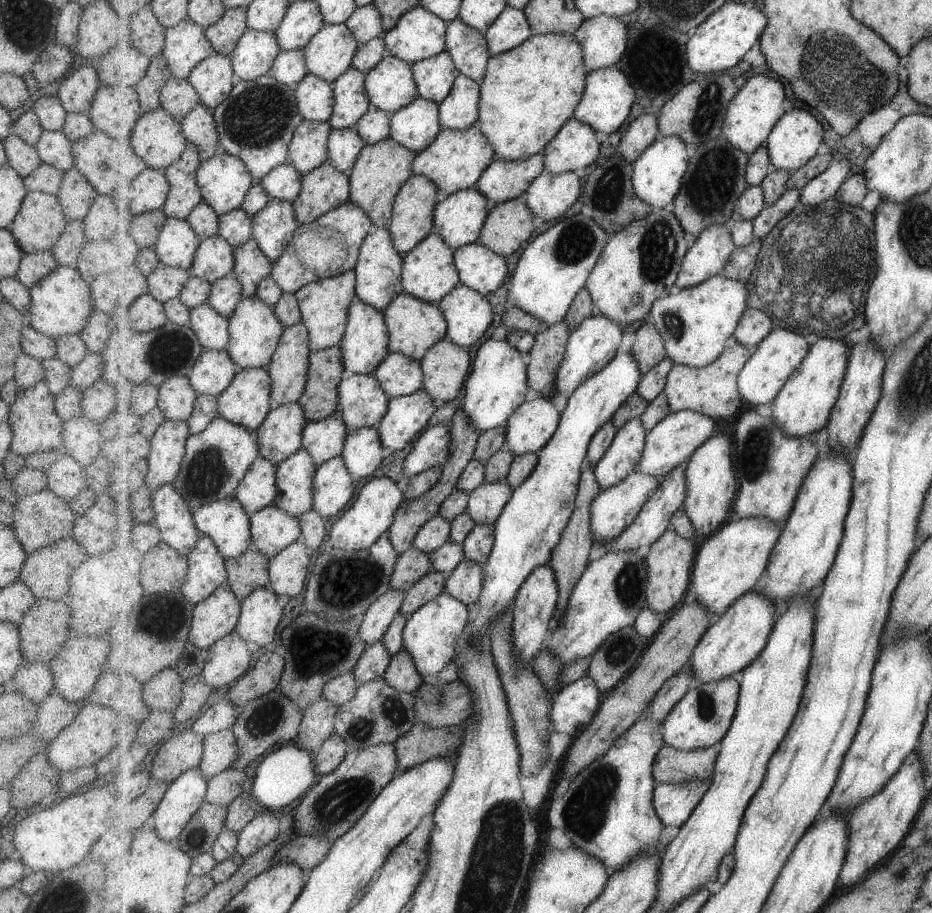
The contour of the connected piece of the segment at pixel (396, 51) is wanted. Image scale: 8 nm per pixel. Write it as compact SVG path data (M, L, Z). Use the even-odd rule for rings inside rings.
M419 5L383 35L387 54L412 66L446 51L447 30L445 20Z

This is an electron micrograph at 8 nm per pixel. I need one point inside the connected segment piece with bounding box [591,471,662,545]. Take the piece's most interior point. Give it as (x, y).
(615, 509)

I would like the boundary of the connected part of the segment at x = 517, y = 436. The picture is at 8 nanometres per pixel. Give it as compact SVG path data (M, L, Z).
M544 395L521 404L507 422L507 450L515 456L543 451L558 431L561 411L561 404Z

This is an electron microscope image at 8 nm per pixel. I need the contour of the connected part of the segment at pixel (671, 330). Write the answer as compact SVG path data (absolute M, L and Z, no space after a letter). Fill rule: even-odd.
M719 274L694 288L676 290L650 311L651 323L665 340L667 357L678 365L706 368L723 355L745 315L749 292L745 282Z

